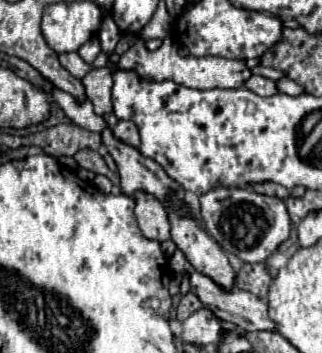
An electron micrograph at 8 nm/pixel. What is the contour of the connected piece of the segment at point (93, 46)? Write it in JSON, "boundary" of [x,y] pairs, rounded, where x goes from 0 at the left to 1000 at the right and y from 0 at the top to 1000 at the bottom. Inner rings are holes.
{"boundary":[[[304,102],[280,108],[280,119],[267,119],[267,125],[242,142],[242,153],[248,153],[248,164],[255,164],[267,181],[286,181],[292,164],[311,153],[311,113],[304,113]]]}

